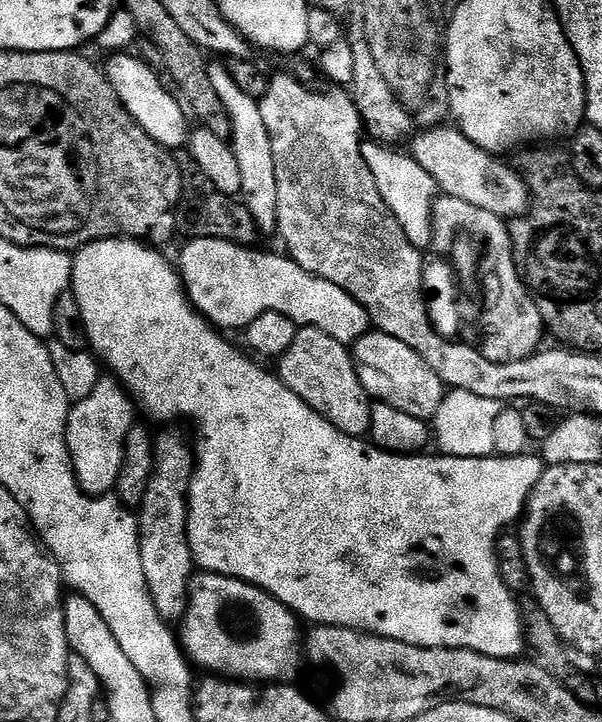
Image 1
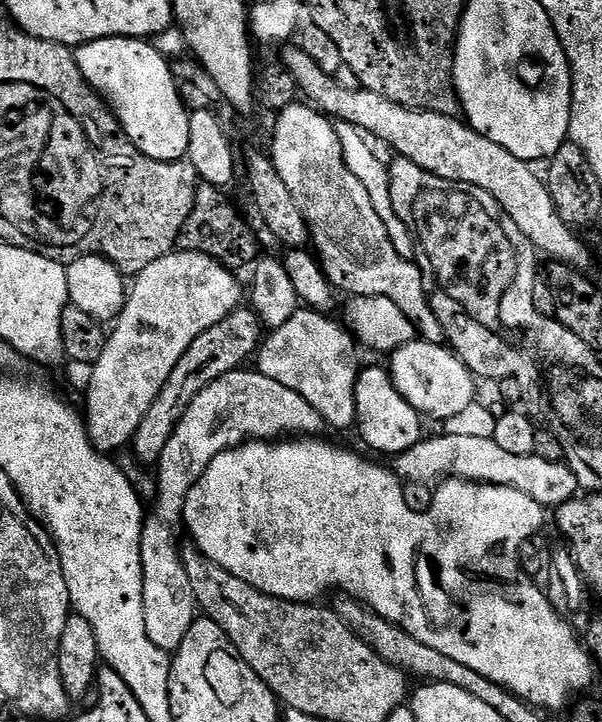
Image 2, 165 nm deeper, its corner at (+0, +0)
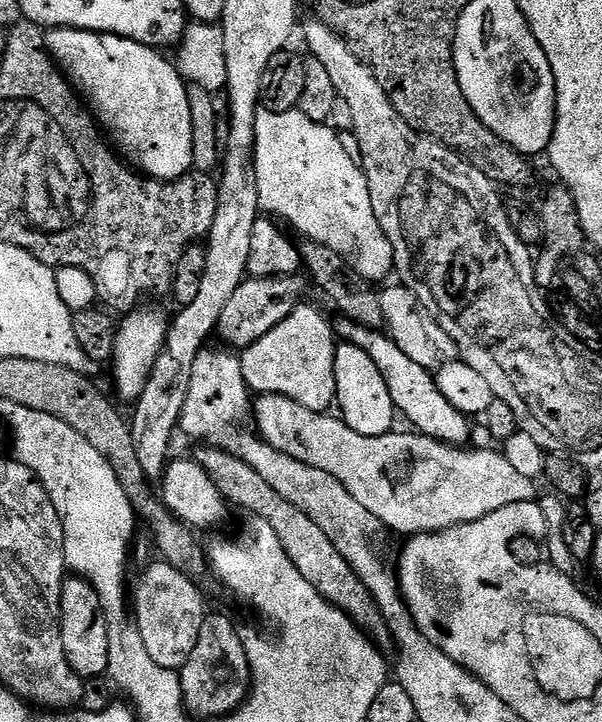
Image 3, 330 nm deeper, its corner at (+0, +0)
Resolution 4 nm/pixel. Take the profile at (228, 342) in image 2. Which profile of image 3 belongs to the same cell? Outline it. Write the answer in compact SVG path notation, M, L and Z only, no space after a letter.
M303 275L295 276L253 276L245 278L234 290L230 302L222 310L218 336L225 340L232 350L243 350L250 347L258 338L270 334L278 322L290 318L295 308L301 307L304 291L310 288L309 281Z

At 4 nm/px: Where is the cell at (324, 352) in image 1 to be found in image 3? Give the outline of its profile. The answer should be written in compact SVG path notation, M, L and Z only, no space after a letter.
M295 308L270 334L239 353L242 374L253 393L285 396L315 412L327 413L337 403L334 360L338 340L333 325L316 308Z

